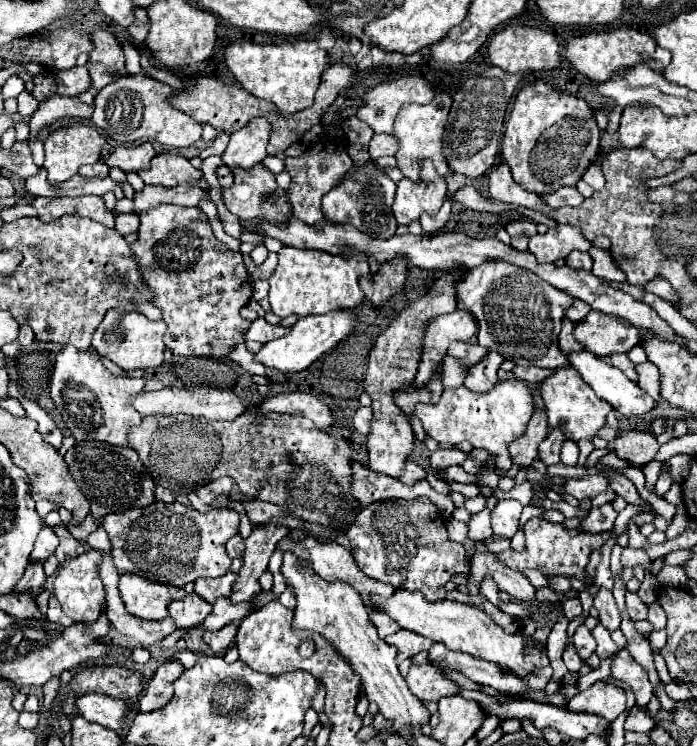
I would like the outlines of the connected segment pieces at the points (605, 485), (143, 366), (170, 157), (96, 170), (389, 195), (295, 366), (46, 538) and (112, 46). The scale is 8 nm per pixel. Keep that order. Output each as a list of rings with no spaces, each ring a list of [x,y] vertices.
[[[589,474],[585,478],[567,480],[563,488],[565,488],[567,494],[575,496],[577,500],[585,500],[585,498],[593,498],[601,492],[611,490],[611,482],[603,474]]]
[[[109,310],[97,330],[93,332],[93,348],[121,366],[123,370],[147,370],[155,368],[163,362],[163,334],[165,334],[165,322],[157,320],[147,320],[139,312],[119,312],[119,310]]]
[[[167,152],[167,154],[157,154],[151,160],[151,166],[147,170],[141,170],[139,176],[145,184],[173,188],[181,182],[201,180],[203,172],[199,168],[191,166],[187,158],[173,154],[173,152]]]
[[[97,160],[91,166],[81,166],[79,168],[79,174],[81,176],[87,176],[87,178],[105,178],[109,174],[109,166],[105,166],[103,160]]]
[[[367,160],[359,168],[353,166],[345,174],[345,178],[323,196],[321,208],[323,208],[325,220],[329,222],[353,224],[359,232],[365,232],[373,238],[387,240],[395,234],[395,228],[397,228],[395,216],[391,210],[393,196],[395,196],[395,182],[373,160]]]
[[[331,310],[323,316],[305,316],[305,318],[299,318],[293,326],[291,326],[291,332],[277,338],[277,340],[271,340],[267,342],[257,354],[255,358],[259,362],[263,362],[265,366],[271,366],[279,372],[301,372],[305,368],[309,368],[323,352],[335,348],[341,340],[345,340],[355,324],[357,324],[357,316],[359,316],[359,310]]]
[[[43,526],[39,536],[37,536],[37,542],[35,542],[35,548],[31,552],[31,562],[45,562],[49,554],[55,552],[59,540],[57,540],[57,534],[49,528],[49,526]]]
[[[97,30],[91,34],[93,50],[89,52],[89,76],[91,76],[91,88],[101,90],[109,82],[109,72],[125,72],[125,56],[121,50],[121,44],[111,32]]]

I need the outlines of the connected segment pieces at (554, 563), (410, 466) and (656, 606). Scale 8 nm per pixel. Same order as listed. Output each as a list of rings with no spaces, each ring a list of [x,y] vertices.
[[[531,518],[525,526],[523,526],[527,544],[525,544],[525,552],[499,552],[497,558],[501,558],[501,562],[513,570],[525,570],[525,568],[537,568],[541,570],[545,576],[577,576],[581,580],[587,580],[587,572],[585,566],[589,564],[589,556],[595,548],[599,548],[601,544],[605,544],[607,540],[607,532],[599,532],[599,534],[589,534],[589,532],[577,532],[577,530],[565,530],[561,524],[551,524],[543,518]]]
[[[407,462],[407,466],[405,466],[407,470],[405,470],[405,474],[403,476],[399,476],[399,480],[403,482],[403,484],[407,484],[407,486],[413,486],[415,482],[419,482],[419,480],[425,480],[427,478],[427,470],[425,468],[421,468],[419,464],[415,464],[415,462]]]
[[[657,601],[648,606],[647,620],[651,622],[653,631],[665,628],[667,622],[666,613]]]

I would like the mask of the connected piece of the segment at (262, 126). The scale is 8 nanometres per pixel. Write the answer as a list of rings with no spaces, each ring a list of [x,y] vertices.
[[[263,116],[249,120],[245,128],[231,134],[229,146],[221,156],[223,164],[229,170],[235,170],[235,168],[247,170],[253,164],[261,162],[267,156],[265,146],[269,140],[269,132],[271,132],[269,120],[265,120]]]

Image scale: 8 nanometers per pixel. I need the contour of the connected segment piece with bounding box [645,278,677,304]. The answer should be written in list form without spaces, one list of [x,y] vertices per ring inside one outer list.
[[[655,278],[655,280],[651,280],[649,286],[645,286],[645,290],[661,296],[663,300],[669,300],[671,304],[677,304],[677,294],[675,294],[675,290],[671,288],[671,284],[669,284],[665,278]]]

